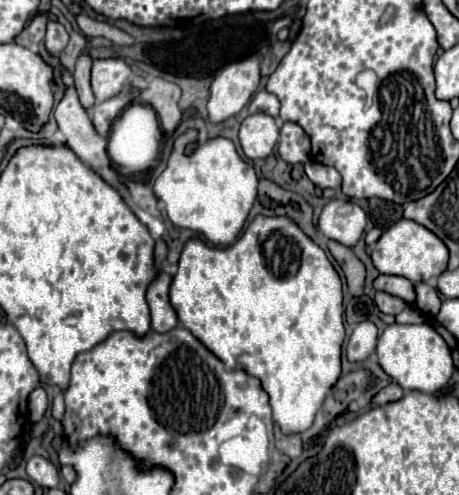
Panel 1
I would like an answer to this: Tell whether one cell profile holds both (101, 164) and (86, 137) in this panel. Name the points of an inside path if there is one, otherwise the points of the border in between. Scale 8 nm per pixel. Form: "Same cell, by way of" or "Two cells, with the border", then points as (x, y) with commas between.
Same cell, by way of (90, 152)

